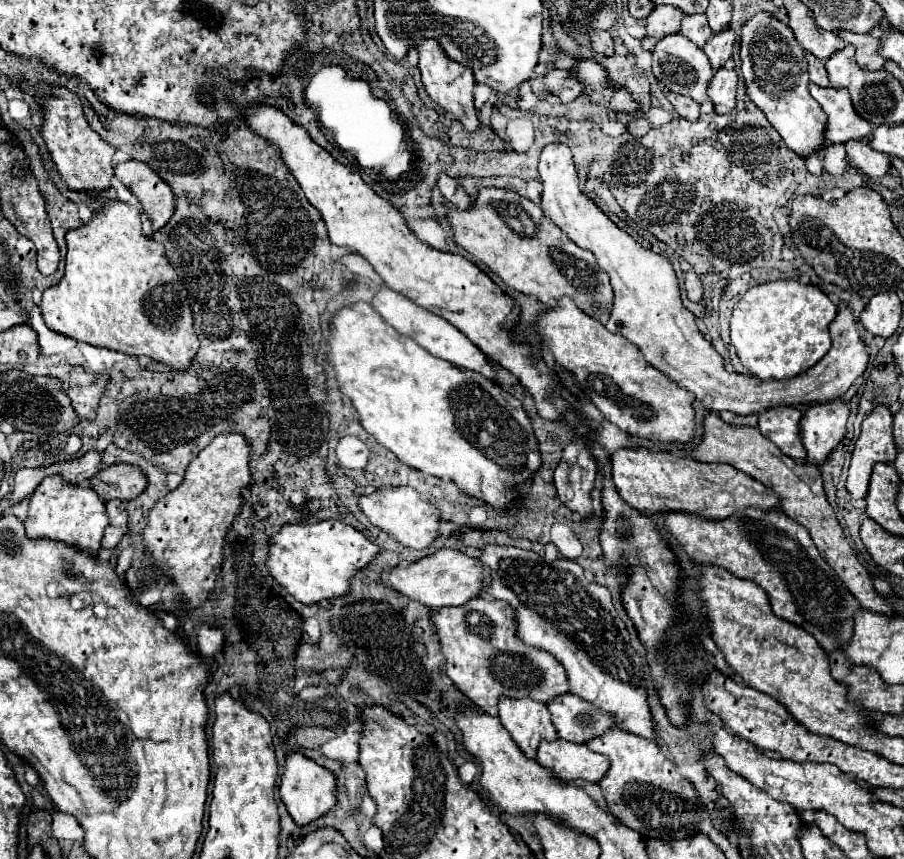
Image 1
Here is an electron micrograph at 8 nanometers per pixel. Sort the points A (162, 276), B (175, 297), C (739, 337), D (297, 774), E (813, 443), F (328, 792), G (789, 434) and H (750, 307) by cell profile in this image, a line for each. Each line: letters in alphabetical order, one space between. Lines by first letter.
A B
C H
D F
E
G

